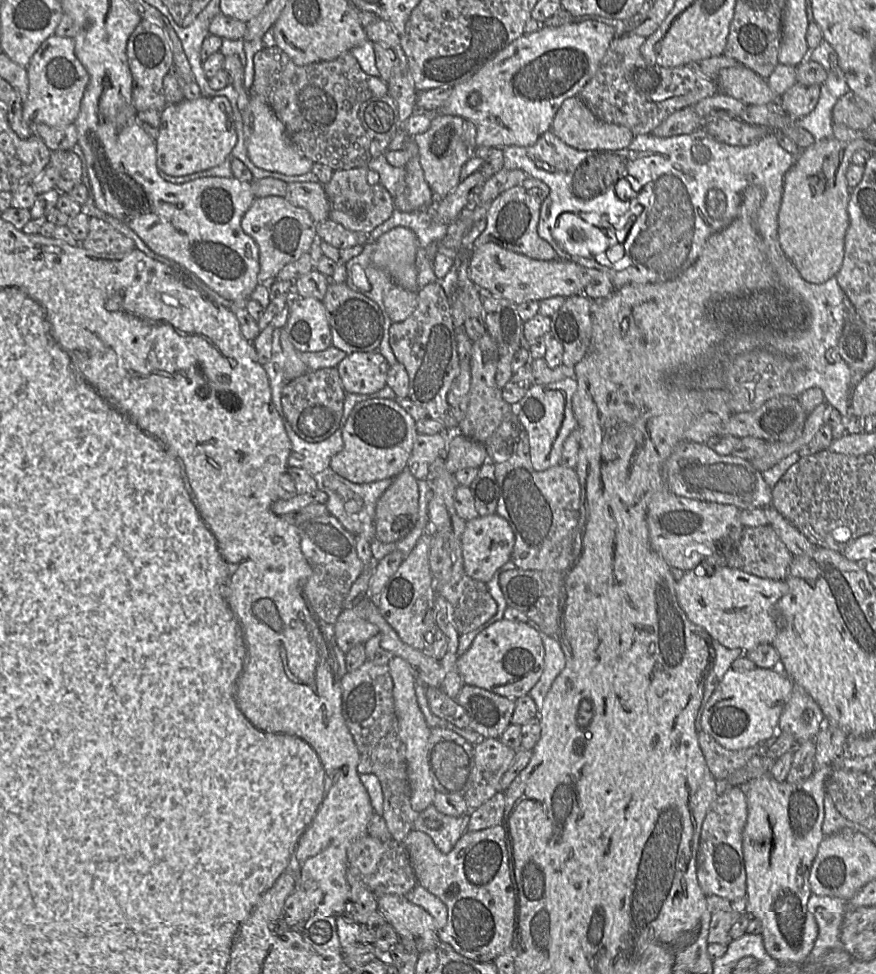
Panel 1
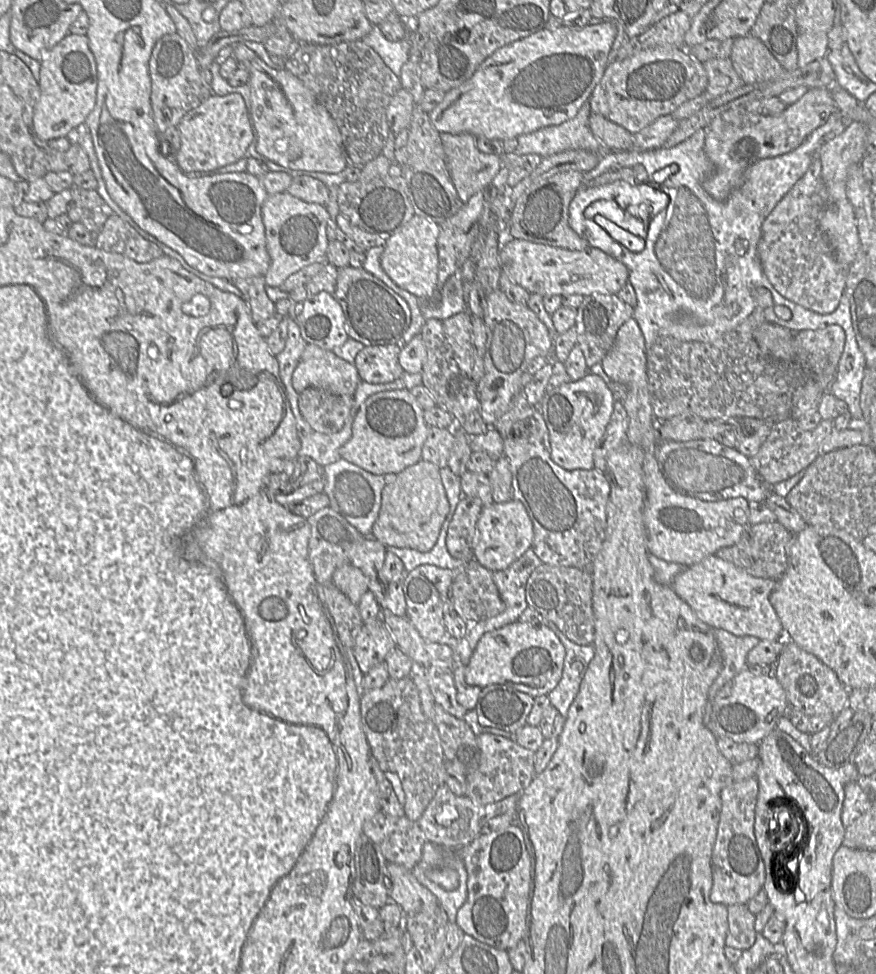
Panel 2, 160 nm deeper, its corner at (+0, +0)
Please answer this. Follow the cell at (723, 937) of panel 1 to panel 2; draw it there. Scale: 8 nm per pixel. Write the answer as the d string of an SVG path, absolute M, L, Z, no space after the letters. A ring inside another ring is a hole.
M746 904L727 905L728 931L726 946L746 950L753 946L758 932L755 929L756 914Z

